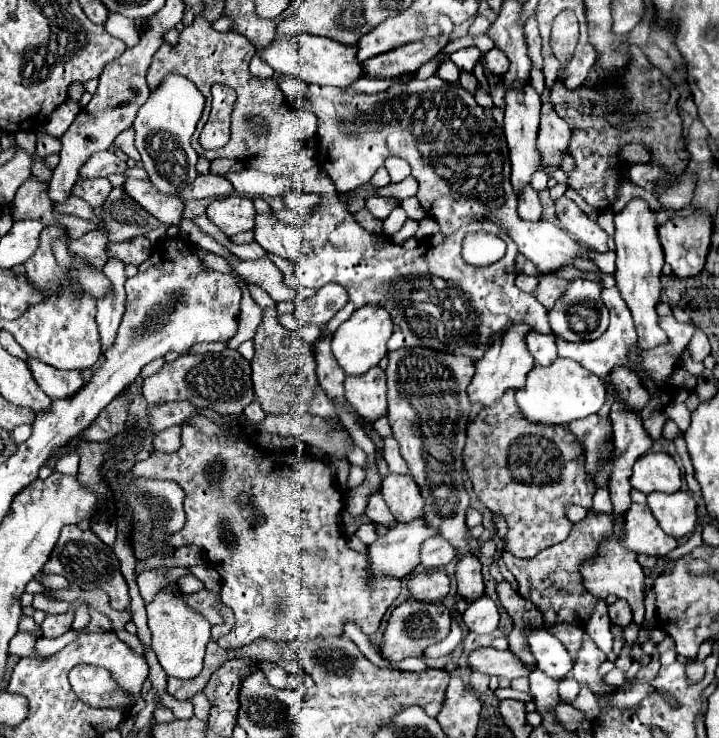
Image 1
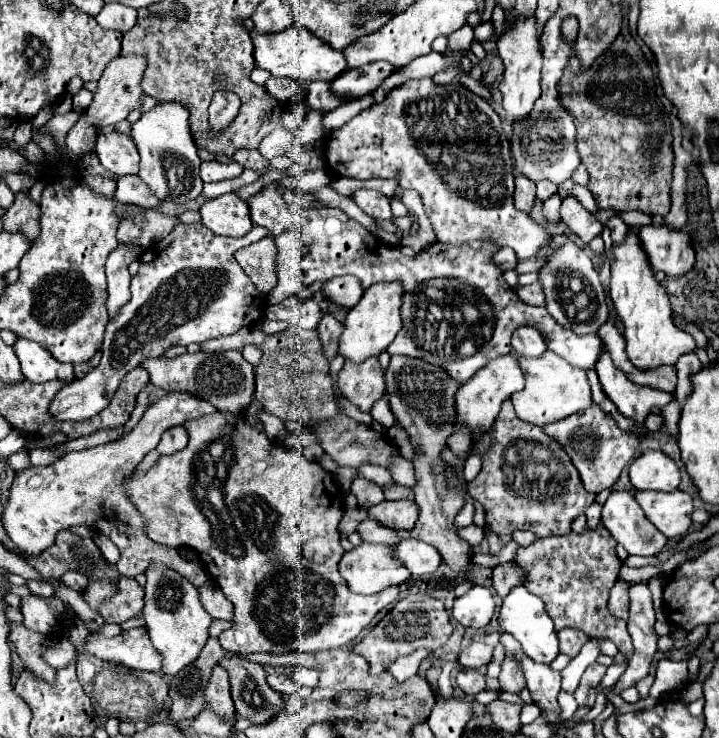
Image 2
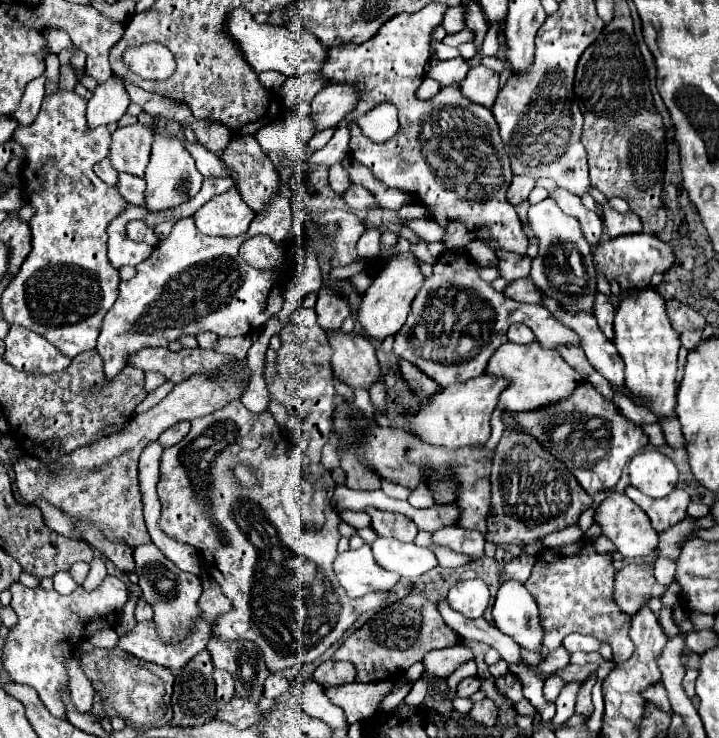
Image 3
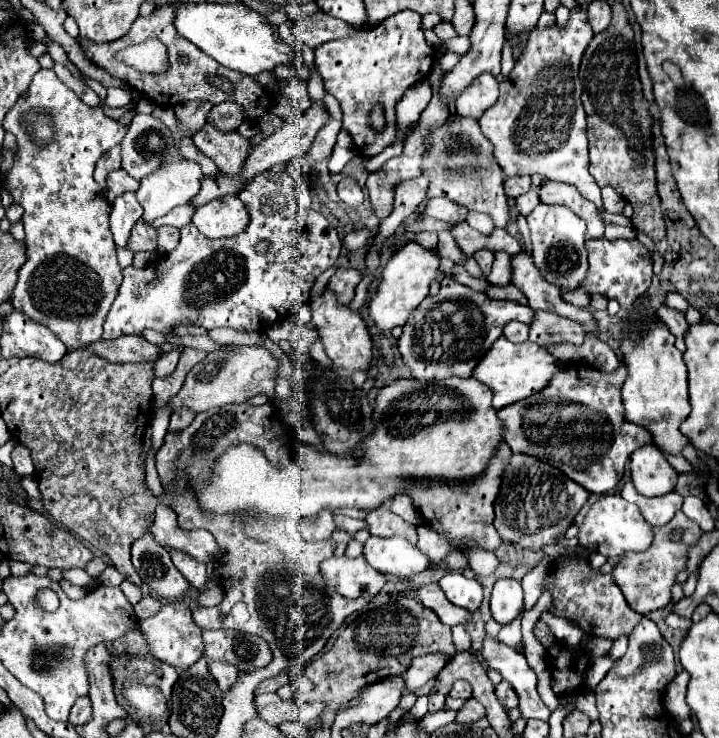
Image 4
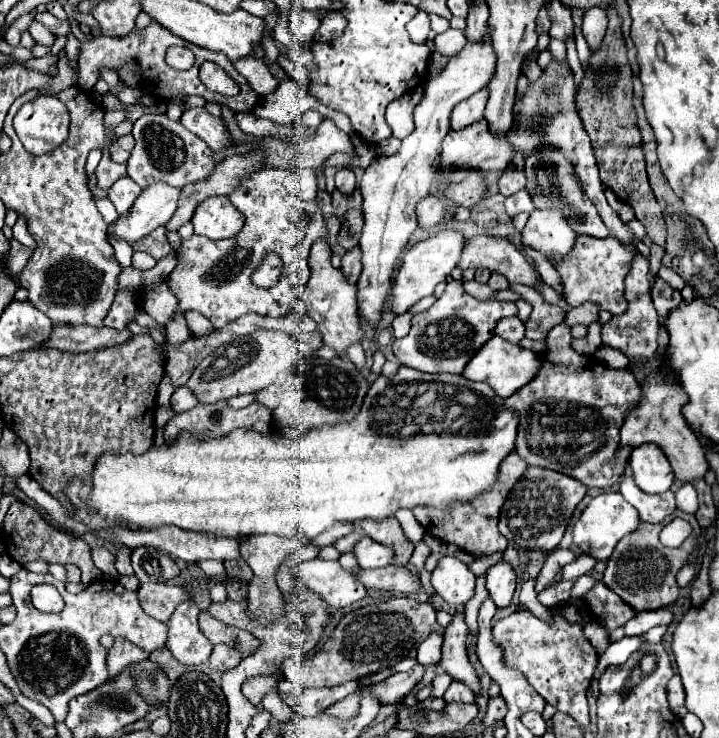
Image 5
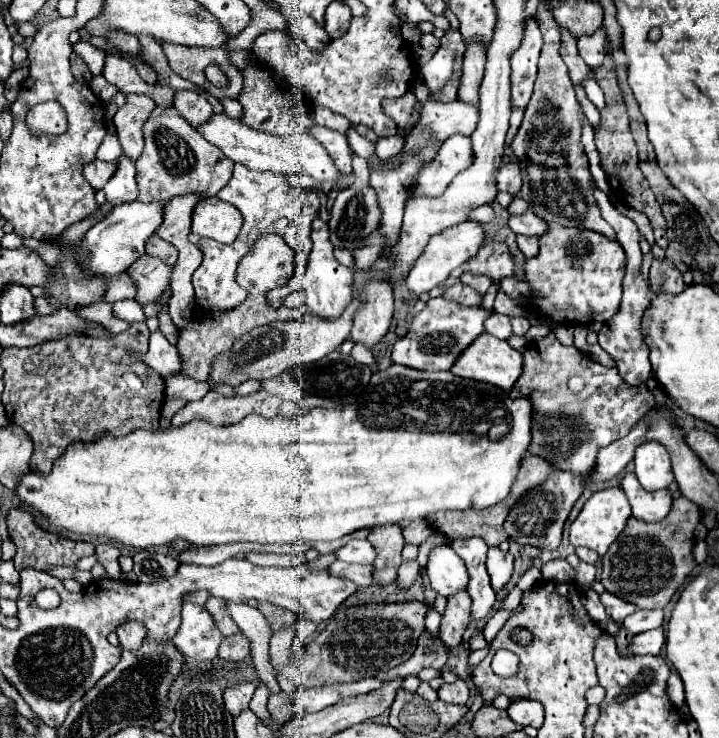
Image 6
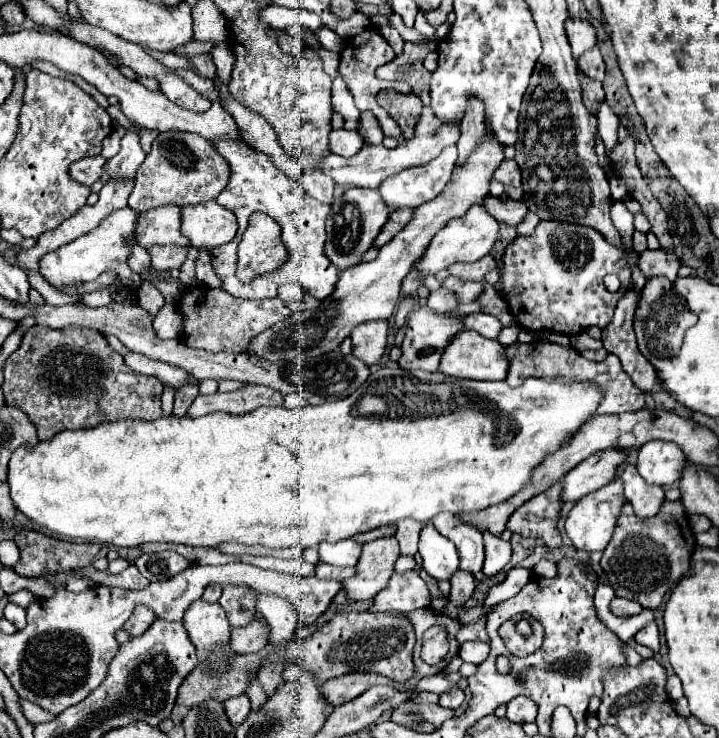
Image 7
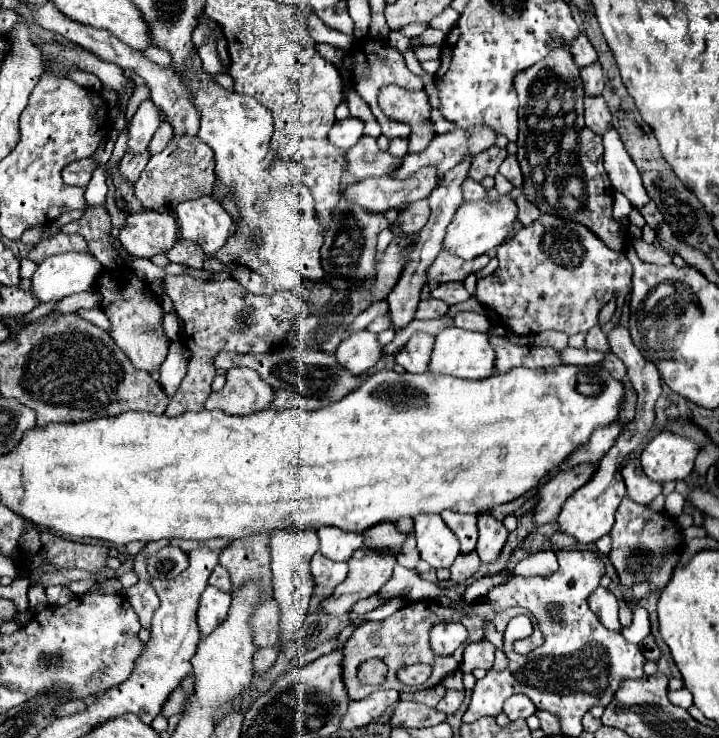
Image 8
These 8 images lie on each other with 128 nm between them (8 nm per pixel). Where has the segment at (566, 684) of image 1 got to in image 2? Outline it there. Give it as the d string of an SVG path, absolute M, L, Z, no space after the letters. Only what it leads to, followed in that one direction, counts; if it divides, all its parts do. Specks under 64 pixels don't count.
M560 692L560 706L562 706L562 716L566 718L566 720L570 720L572 718L572 714L576 712L576 708L578 708L578 704L576 704L576 700L574 700L574 694L568 694L568 692Z

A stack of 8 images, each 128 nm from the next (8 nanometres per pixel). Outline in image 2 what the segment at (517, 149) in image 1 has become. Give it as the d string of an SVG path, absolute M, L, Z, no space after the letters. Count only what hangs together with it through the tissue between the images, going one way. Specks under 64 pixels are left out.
M520 16L516 26L508 30L500 40L498 40L498 54L506 66L502 82L500 82L500 92L502 92L502 108L506 114L506 122L514 124L516 120L524 120L534 108L534 102L538 100L542 88L540 88L540 68L542 68L542 54L538 52L538 30L536 30L536 20Z

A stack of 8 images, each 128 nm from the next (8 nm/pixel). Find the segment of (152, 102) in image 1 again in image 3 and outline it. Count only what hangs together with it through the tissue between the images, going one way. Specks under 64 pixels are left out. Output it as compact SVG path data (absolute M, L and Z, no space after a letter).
M142 112L138 116L138 122L152 128L152 132L154 132L152 156L150 156L150 162L148 162L148 168L146 168L146 174L144 174L144 180L146 180L146 208L148 210L168 210L168 208L180 206L182 202L188 202L190 198L194 198L196 192L202 188L204 176L196 170L194 160L188 154L186 146L174 136L158 134L154 116Z

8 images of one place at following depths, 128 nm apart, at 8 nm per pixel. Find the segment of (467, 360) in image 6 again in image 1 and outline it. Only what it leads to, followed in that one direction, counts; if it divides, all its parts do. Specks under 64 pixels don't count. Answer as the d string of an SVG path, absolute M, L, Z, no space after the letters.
M558 358L552 366L534 366L528 372L522 390L516 390L516 402L524 416L532 422L570 424L572 420L596 414L606 402L606 382L568 358Z

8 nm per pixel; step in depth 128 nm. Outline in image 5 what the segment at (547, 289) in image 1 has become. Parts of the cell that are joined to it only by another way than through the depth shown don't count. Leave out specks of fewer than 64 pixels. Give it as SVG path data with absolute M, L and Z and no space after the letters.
M476 280L464 282L464 290L466 290L468 294L472 294L474 298L478 298L478 300L512 300L512 302L520 300L520 294L514 292L512 288L492 290L488 284L480 284L480 282L476 282Z

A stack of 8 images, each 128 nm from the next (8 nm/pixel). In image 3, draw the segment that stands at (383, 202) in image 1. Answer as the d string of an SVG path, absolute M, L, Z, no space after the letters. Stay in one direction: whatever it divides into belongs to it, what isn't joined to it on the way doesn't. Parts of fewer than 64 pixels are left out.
M352 184L348 188L348 192L342 196L342 200L348 204L348 208L352 210L364 210L364 208L378 208L378 200L374 198L374 194L370 190L366 190L364 186Z

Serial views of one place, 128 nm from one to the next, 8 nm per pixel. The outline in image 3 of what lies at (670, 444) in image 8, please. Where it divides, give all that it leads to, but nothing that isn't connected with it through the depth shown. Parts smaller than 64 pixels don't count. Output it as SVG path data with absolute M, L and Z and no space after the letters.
M644 448L642 452L638 452L630 460L628 472L632 486L652 498L668 496L676 488L678 480L676 464L654 448Z

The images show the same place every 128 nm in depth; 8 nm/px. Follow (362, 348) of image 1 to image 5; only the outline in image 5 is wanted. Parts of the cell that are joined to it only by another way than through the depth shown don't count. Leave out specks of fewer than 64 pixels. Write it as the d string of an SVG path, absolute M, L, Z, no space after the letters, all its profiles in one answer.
M444 230L422 242L416 242L410 250L406 250L396 270L394 282L392 282L392 294L390 294L392 296L392 314L400 316L406 310L410 310L416 302L420 302L424 296L434 294L436 284L446 280L446 276L458 264L462 248L464 248L464 236L456 230Z

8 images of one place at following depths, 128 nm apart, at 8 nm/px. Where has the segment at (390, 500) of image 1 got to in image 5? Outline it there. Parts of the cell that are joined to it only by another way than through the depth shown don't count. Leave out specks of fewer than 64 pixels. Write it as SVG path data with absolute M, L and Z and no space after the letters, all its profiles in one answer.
M392 516L392 520L362 520L360 522L366 536L380 544L388 544L396 552L396 564L402 566L410 560L414 544L404 536L400 522Z

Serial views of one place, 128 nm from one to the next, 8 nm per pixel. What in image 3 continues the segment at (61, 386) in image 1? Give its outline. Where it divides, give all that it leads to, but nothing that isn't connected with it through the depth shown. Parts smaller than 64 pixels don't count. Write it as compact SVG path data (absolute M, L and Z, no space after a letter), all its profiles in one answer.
M12 326L4 342L6 342L4 360L22 372L54 374L66 370L72 362L58 348L52 348L52 344L44 340L44 336L28 332L22 326Z

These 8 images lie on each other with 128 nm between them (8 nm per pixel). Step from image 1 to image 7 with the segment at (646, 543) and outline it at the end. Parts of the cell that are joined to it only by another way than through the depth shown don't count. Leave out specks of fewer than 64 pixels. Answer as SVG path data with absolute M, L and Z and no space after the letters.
M616 478L610 484L602 486L600 490L586 494L584 498L578 500L578 504L572 508L570 516L566 518L566 534L572 540L574 548L578 550L586 550L586 552L594 552L594 550L604 550L614 534L616 528L616 520L620 516L620 510L624 506L626 498L624 498L624 490L622 490L622 480Z

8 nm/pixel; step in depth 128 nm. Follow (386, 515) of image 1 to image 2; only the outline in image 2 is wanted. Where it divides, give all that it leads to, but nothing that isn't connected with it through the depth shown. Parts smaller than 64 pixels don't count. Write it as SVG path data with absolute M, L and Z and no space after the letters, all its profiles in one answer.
M360 474L354 478L350 490L352 490L352 494L356 496L358 506L360 506L360 508L366 508L366 510L368 510L370 506L376 506L376 504L380 504L380 502L384 500L382 488L380 488L378 484L366 480L366 478L360 476Z

